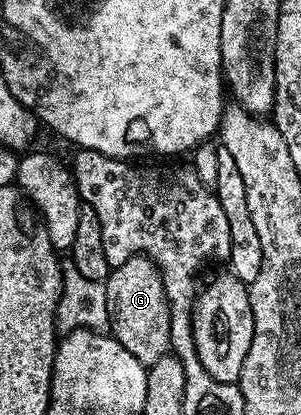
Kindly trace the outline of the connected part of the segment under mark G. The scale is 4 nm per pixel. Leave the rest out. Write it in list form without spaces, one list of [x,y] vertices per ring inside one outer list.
[[[134,256],[121,266],[111,269],[105,283],[105,302],[109,310],[110,335],[115,337],[137,362],[149,366],[157,362],[157,358],[168,355],[171,350],[171,308],[167,305],[167,295],[159,267],[148,256]]]

